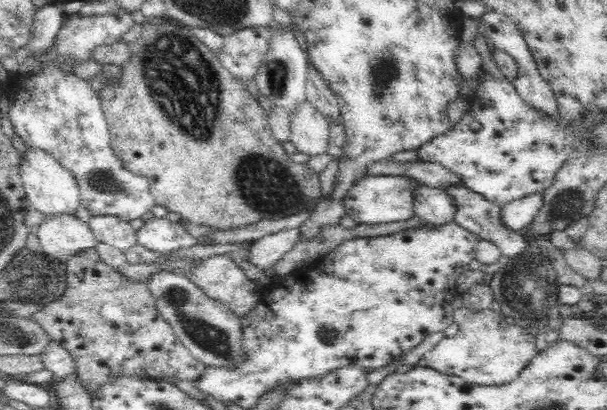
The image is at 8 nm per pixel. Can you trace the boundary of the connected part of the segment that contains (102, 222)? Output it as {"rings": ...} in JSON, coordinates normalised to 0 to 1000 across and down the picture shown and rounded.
{"rings":[[[152,524],[143,546],[158,585],[198,612],[226,595],[226,563],[209,539],[191,527]]]}

